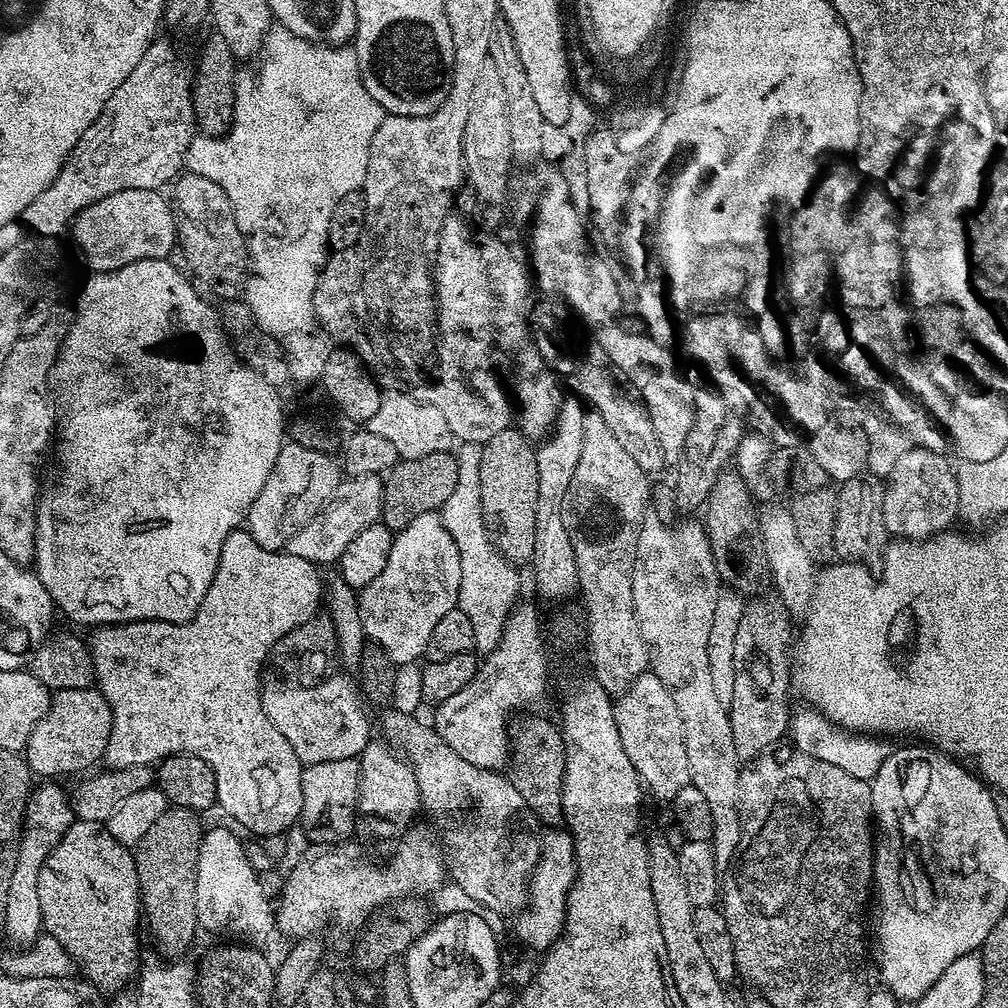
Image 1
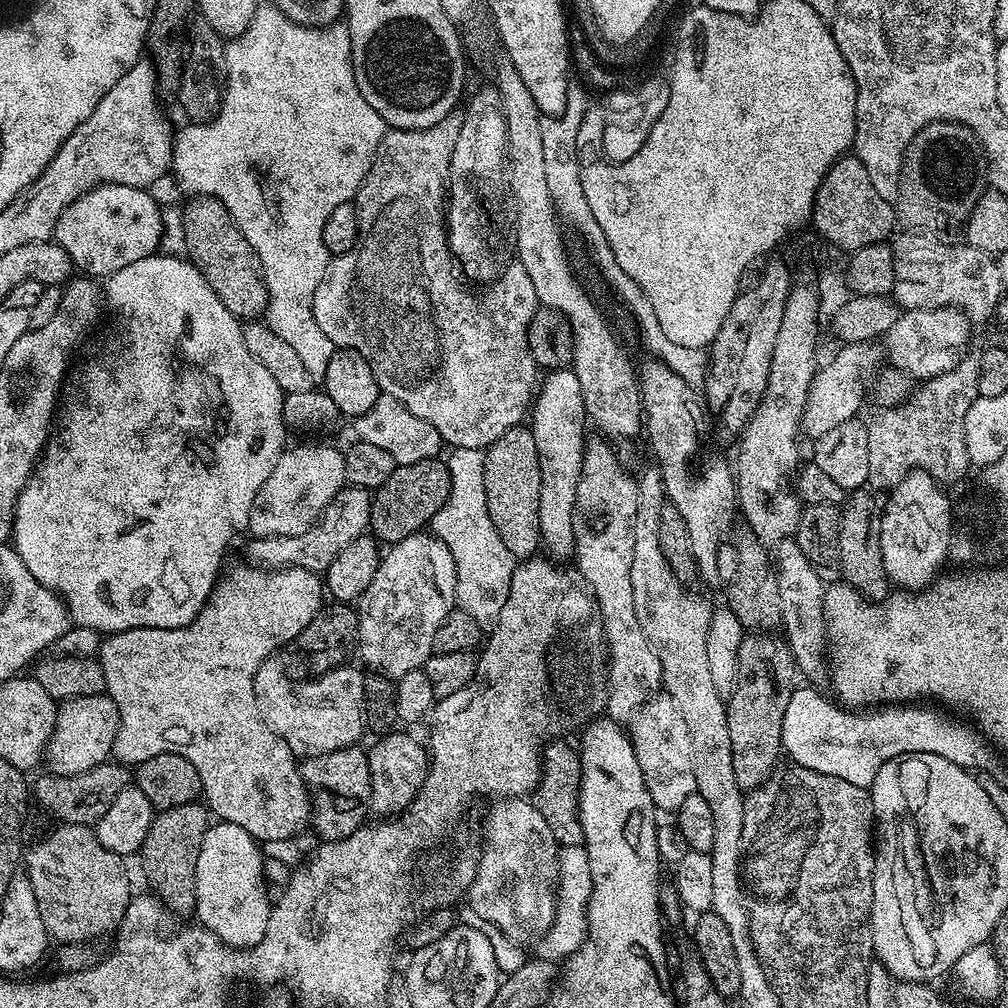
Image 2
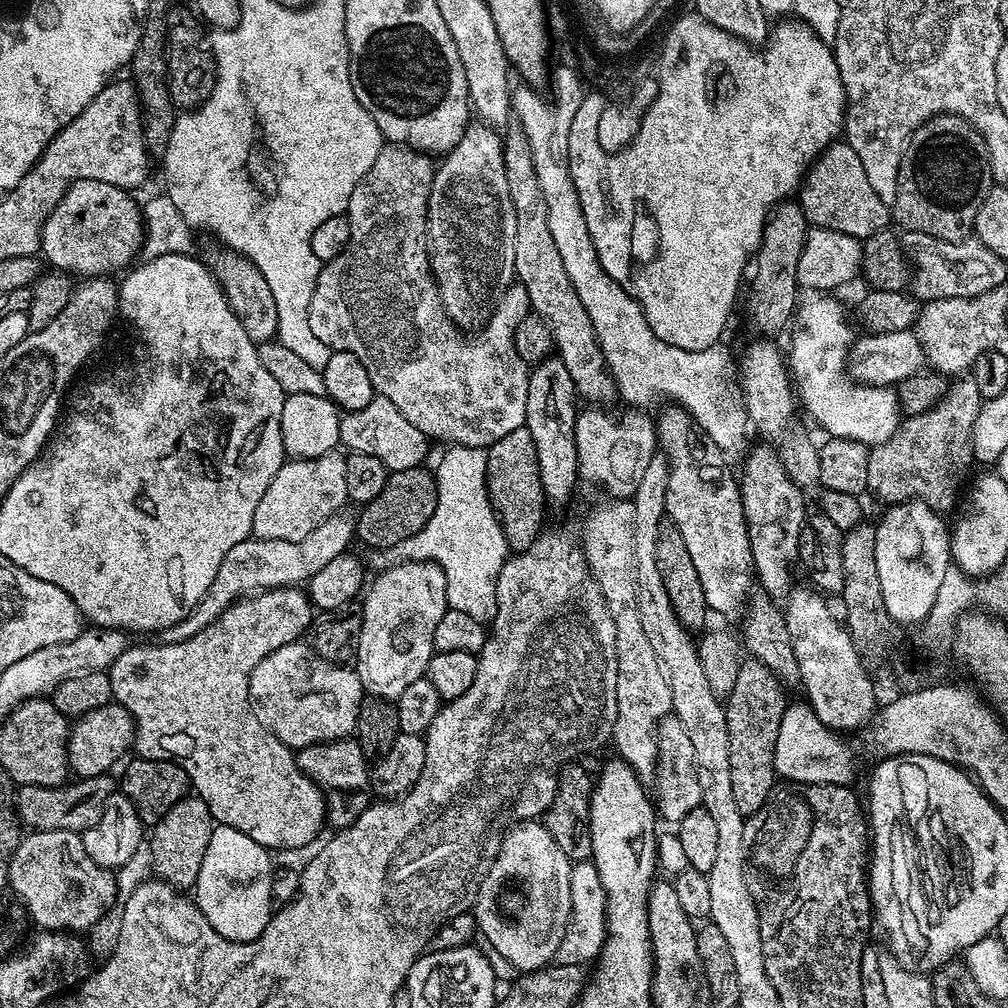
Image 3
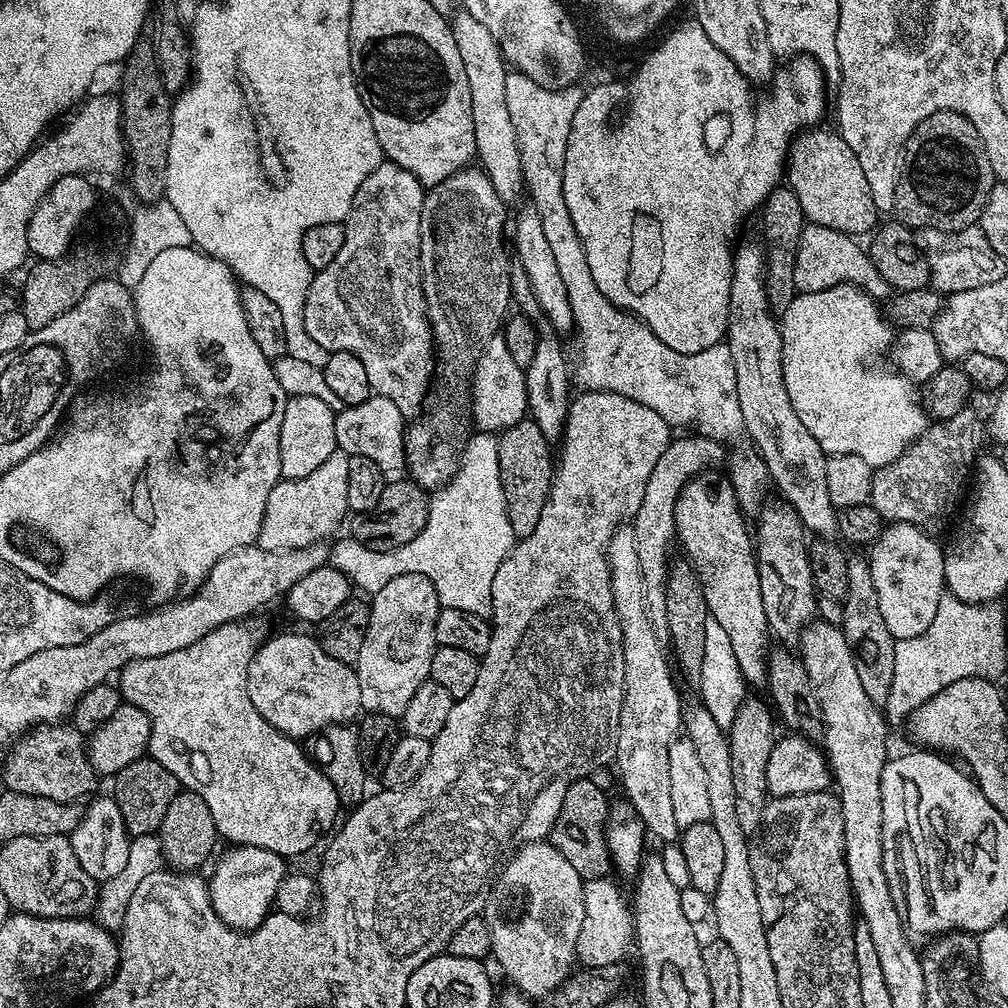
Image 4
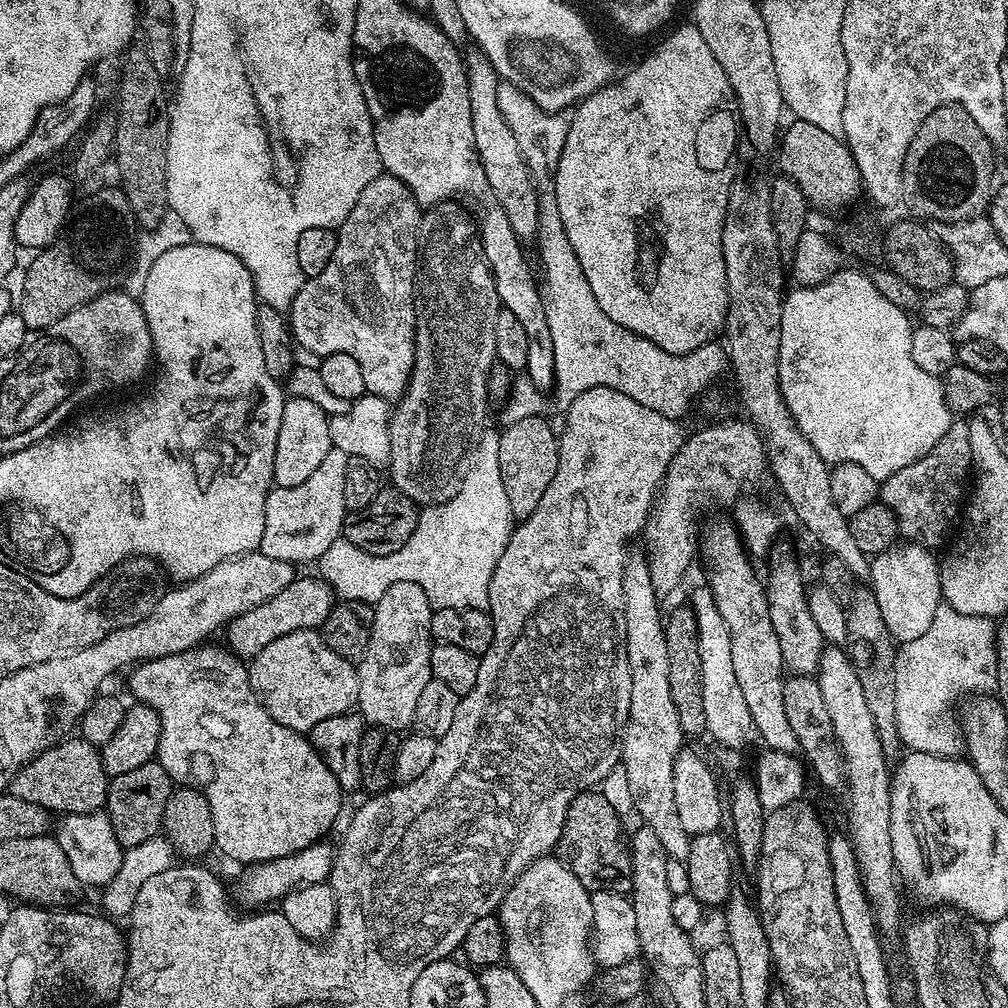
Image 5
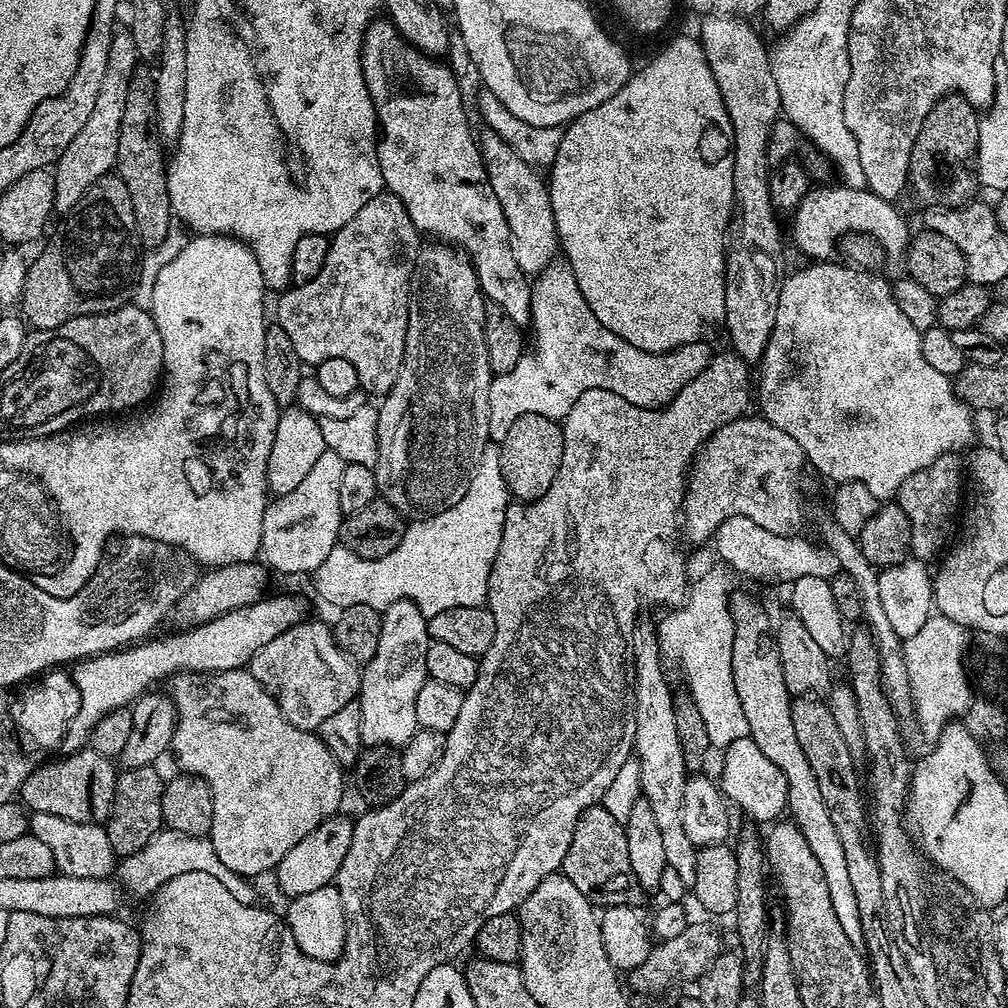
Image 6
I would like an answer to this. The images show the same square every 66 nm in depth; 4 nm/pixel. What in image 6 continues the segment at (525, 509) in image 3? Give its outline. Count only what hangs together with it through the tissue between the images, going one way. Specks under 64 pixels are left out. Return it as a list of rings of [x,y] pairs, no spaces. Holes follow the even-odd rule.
[[[522,414],[522,418],[506,430],[506,438],[499,441],[498,447],[502,478],[509,493],[517,501],[531,502],[542,498],[542,494],[550,490],[558,474],[564,453],[564,429],[557,421],[542,418],[542,414]]]

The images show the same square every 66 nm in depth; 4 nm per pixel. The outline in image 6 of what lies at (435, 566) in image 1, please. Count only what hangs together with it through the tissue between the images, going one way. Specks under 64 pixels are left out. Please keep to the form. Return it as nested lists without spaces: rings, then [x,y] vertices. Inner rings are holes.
[[[399,600],[383,609],[380,621],[382,634],[378,634],[378,650],[360,673],[360,709],[362,710],[361,743],[365,747],[390,745],[403,747],[419,729],[414,702],[418,690],[428,679],[426,650],[430,643],[428,617],[409,600]]]

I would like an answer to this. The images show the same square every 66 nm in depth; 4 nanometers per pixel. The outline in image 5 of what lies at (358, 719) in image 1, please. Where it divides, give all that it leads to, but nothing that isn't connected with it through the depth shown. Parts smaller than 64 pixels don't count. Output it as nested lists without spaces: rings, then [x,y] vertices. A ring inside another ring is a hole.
[[[310,628],[274,638],[270,646],[252,657],[247,670],[250,686],[270,718],[295,732],[307,734],[318,722],[334,718],[334,714],[351,712],[358,704],[357,669],[353,661],[334,654],[323,635]]]

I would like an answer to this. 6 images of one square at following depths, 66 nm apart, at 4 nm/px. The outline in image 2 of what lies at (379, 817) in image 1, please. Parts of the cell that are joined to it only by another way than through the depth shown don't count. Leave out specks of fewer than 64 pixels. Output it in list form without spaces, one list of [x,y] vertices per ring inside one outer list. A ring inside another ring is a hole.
[[[401,730],[381,735],[373,748],[367,749],[370,762],[370,790],[372,791],[371,811],[377,817],[392,818],[404,812],[413,802],[418,790],[424,784],[430,767],[430,752],[412,736]]]

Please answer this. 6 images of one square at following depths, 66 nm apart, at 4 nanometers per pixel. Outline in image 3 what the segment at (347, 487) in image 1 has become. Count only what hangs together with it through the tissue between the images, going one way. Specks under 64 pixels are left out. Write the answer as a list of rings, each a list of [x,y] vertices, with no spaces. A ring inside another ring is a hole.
[[[337,514],[326,518],[318,530],[310,530],[306,538],[298,542],[286,542],[285,540],[258,540],[249,538],[238,542],[226,553],[226,558],[222,558],[222,566],[218,566],[218,574],[214,574],[214,582],[210,582],[210,590],[194,606],[194,610],[182,622],[166,628],[162,632],[163,639],[169,644],[190,638],[198,634],[210,622],[214,622],[220,617],[231,604],[237,600],[243,600],[245,596],[251,596],[261,590],[269,588],[290,588],[303,585],[312,579],[318,570],[323,570],[326,565],[338,558],[343,552],[349,551],[354,540],[354,520],[350,515]]]

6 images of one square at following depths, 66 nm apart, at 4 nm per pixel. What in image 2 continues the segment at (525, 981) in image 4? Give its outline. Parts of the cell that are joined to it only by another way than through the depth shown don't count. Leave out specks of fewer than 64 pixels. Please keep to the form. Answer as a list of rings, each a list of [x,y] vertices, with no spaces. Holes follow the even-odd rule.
[[[524,798],[497,801],[484,824],[484,853],[479,853],[476,876],[468,887],[466,900],[489,929],[497,928],[516,944],[528,944],[545,936],[556,917],[558,845],[535,803]]]

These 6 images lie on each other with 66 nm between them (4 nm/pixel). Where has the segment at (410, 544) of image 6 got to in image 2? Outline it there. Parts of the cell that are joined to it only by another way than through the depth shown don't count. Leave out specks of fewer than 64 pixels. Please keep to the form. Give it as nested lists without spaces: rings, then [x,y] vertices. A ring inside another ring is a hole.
[[[452,448],[449,453],[449,456],[446,456],[446,463],[450,474],[450,490],[446,502],[438,510],[438,514],[434,514],[430,532],[439,538],[454,558],[456,608],[470,614],[474,622],[482,626],[491,626],[496,623],[498,614],[502,614],[502,606],[506,606],[510,578],[514,574],[518,560],[510,554],[510,550],[506,550],[506,542],[498,538],[498,530],[494,530],[494,522],[490,522],[484,485],[484,452],[479,448]]]

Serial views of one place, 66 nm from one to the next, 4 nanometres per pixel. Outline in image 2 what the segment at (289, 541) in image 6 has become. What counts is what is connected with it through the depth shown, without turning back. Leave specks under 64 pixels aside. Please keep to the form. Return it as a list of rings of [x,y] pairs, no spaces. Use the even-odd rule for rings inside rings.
[[[300,444],[297,448],[289,447],[278,458],[278,466],[270,470],[270,478],[262,482],[262,490],[254,498],[254,506],[250,506],[248,515],[249,533],[256,538],[266,536],[297,536],[310,530],[320,519],[324,508],[337,496],[341,488],[345,487],[346,462],[341,449],[331,448],[328,444],[320,444],[315,448],[312,444]]]

